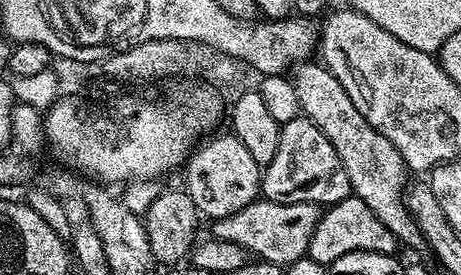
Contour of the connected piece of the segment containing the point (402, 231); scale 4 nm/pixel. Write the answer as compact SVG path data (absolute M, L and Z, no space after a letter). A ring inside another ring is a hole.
M313 62L295 63L291 68L301 115L310 119L323 133L323 137L335 145L335 153L339 153L339 161L343 161L343 169L347 169L350 192L370 207L374 216L394 234L398 244L428 256L427 237L423 237L415 217L409 215L407 205L403 202L407 190L407 168L399 149L395 149L395 145L391 145L383 133L376 131L367 117L359 113L359 109L355 109L355 101L347 97L347 89L343 89L328 67Z

